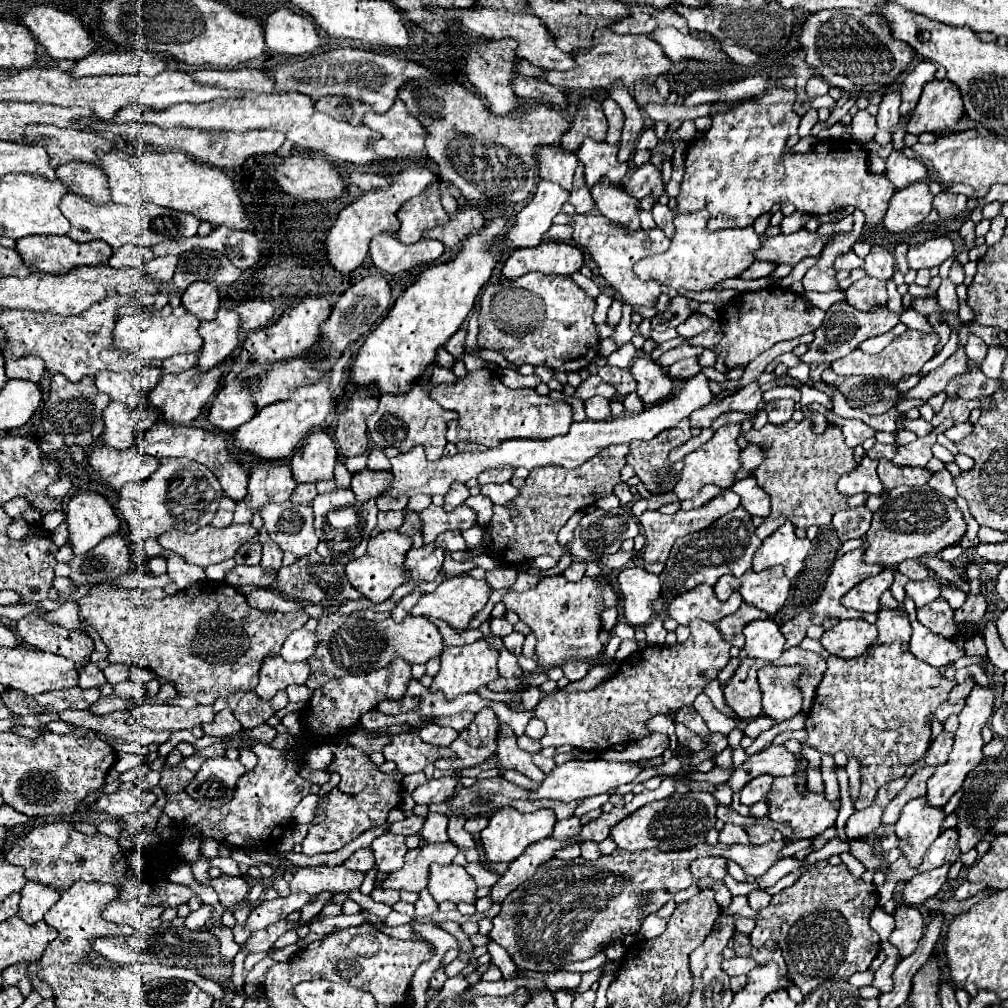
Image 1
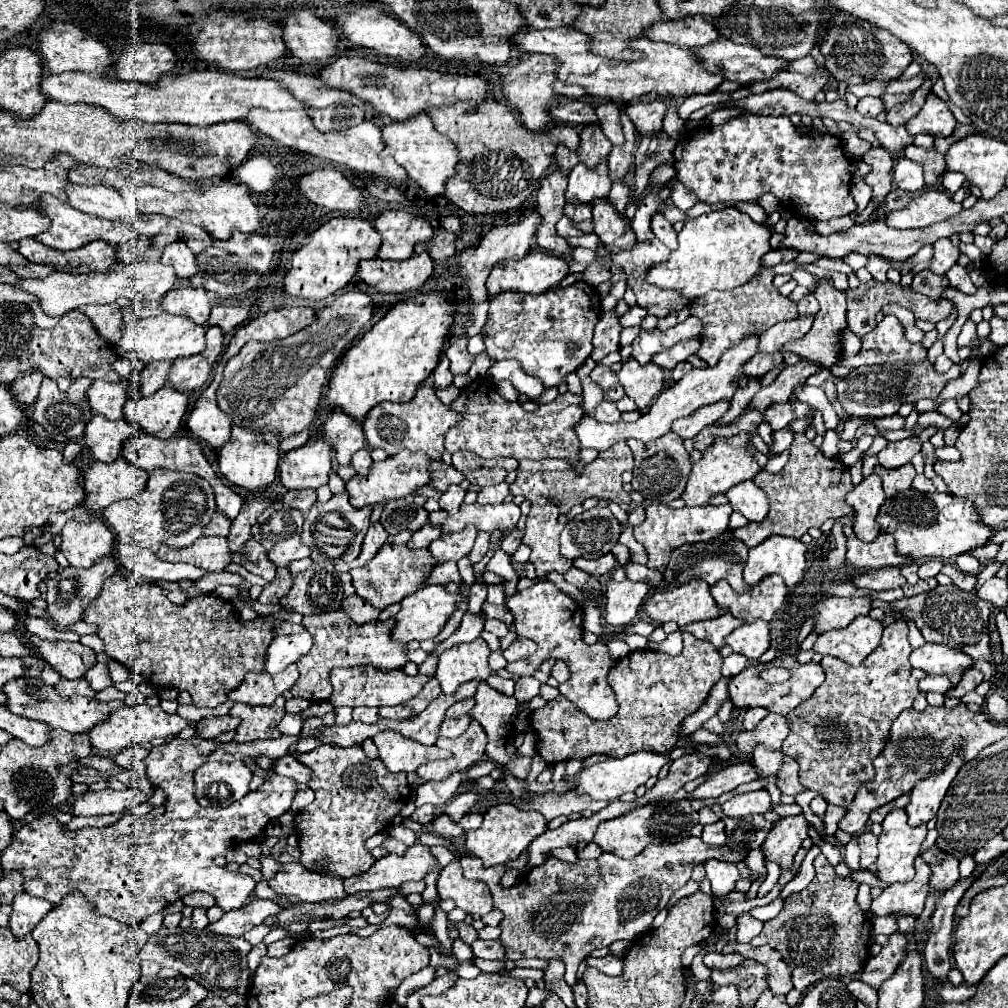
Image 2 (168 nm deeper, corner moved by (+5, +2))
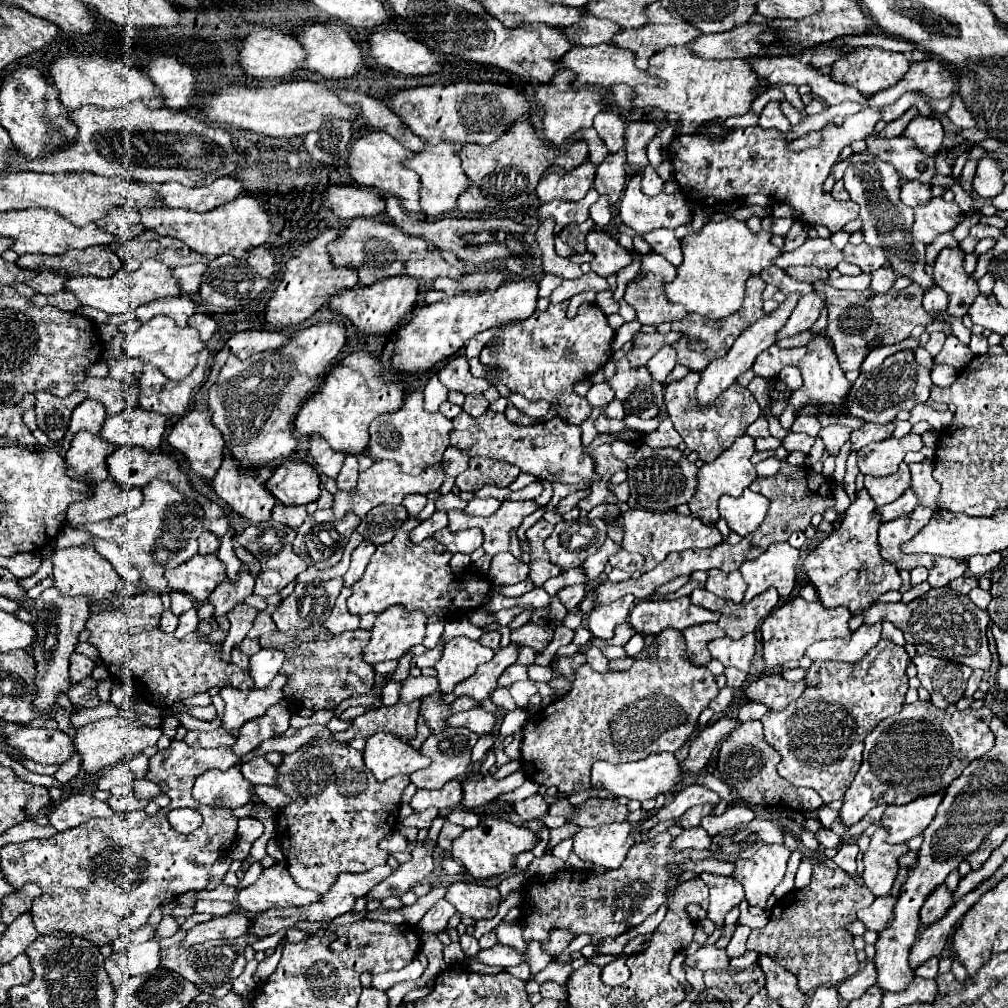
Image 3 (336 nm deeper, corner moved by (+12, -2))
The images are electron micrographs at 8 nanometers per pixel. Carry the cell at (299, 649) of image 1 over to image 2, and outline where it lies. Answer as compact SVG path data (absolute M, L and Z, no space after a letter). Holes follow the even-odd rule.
M306 630L298 634L276 636L266 652L266 672L274 674L284 670L288 664L298 662L302 656L306 656L310 648L312 648L312 634Z

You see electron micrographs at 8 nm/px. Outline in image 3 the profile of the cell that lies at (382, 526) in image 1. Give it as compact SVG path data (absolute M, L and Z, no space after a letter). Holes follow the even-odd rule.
M363 540L353 550L353 554L351 554L351 566L349 566L347 574L343 576L345 578L345 586L353 586L355 582L361 580L361 576L363 576L367 564L369 564L369 558L371 558L373 552L375 552L375 546L371 546L371 542L367 542L367 540Z

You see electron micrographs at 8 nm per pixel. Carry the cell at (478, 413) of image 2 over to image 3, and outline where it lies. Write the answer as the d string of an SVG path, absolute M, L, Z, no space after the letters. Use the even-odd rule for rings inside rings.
M487 410L485 416L471 418L461 412L453 418L453 430L449 434L451 446L469 452L469 456L499 458L503 462L519 466L523 472L533 474L537 480L579 484L593 476L593 460L581 448L581 428L553 418L545 424L519 426L505 418L505 414L495 414Z

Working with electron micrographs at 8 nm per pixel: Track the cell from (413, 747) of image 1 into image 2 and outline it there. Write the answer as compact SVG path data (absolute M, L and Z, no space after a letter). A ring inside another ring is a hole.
M390 730L376 734L374 744L382 764L390 772L416 772L426 762L448 758L448 752L440 750L438 746L424 746Z

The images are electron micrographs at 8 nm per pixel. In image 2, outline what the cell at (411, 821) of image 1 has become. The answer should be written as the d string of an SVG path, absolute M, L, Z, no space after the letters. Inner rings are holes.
M430 804L420 806L420 808L416 808L416 812L414 812L410 818L412 818L414 822L418 822L418 824L426 826L426 824L434 818L434 806L430 806Z

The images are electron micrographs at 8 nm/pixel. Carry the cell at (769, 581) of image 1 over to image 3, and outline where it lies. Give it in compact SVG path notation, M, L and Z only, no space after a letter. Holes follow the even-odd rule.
M693 590L689 598L691 598L691 604L695 606L721 612L719 628L733 640L749 632L755 632L755 628L773 612L773 608L779 602L777 590L767 590L755 596L751 602L739 602L739 604L719 598L709 590Z

